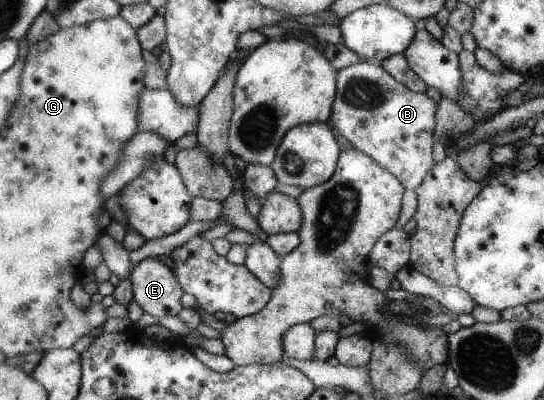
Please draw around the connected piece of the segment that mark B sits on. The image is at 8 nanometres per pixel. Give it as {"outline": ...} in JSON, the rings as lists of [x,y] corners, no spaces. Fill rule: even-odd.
{"outline":[[[356,61],[335,74],[332,120],[354,149],[372,157],[408,190],[414,190],[432,168],[434,101],[426,93],[412,91],[380,64]]]}

